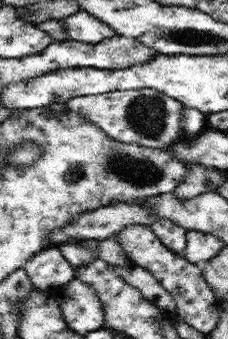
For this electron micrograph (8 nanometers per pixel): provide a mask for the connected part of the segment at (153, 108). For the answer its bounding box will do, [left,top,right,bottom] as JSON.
[66,89,181,149]

